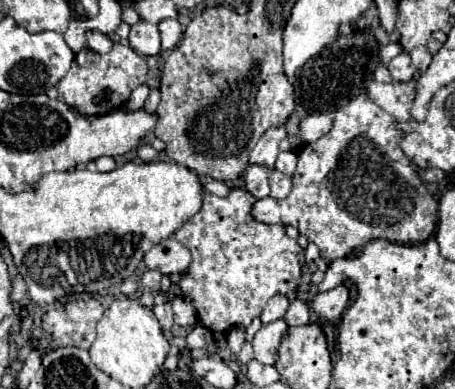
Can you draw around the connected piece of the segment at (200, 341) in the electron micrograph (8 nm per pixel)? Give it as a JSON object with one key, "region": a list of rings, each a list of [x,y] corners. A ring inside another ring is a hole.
{"region":[[[197,324],[186,336],[186,350],[198,350],[212,344],[212,332],[208,328]]]}

